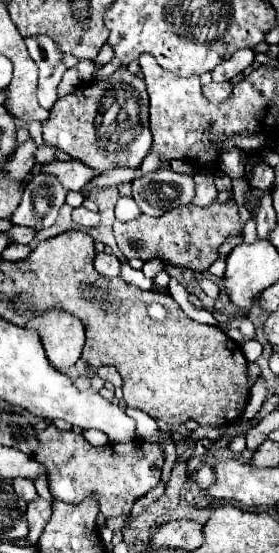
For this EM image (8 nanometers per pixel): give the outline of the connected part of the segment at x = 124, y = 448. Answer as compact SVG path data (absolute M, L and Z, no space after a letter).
M53 424L35 432L39 446L33 458L47 468L49 492L55 500L79 504L87 494L95 494L105 518L129 516L135 500L145 496L161 480L163 450L157 444L137 440L129 444L91 446L83 434L57 430Z

